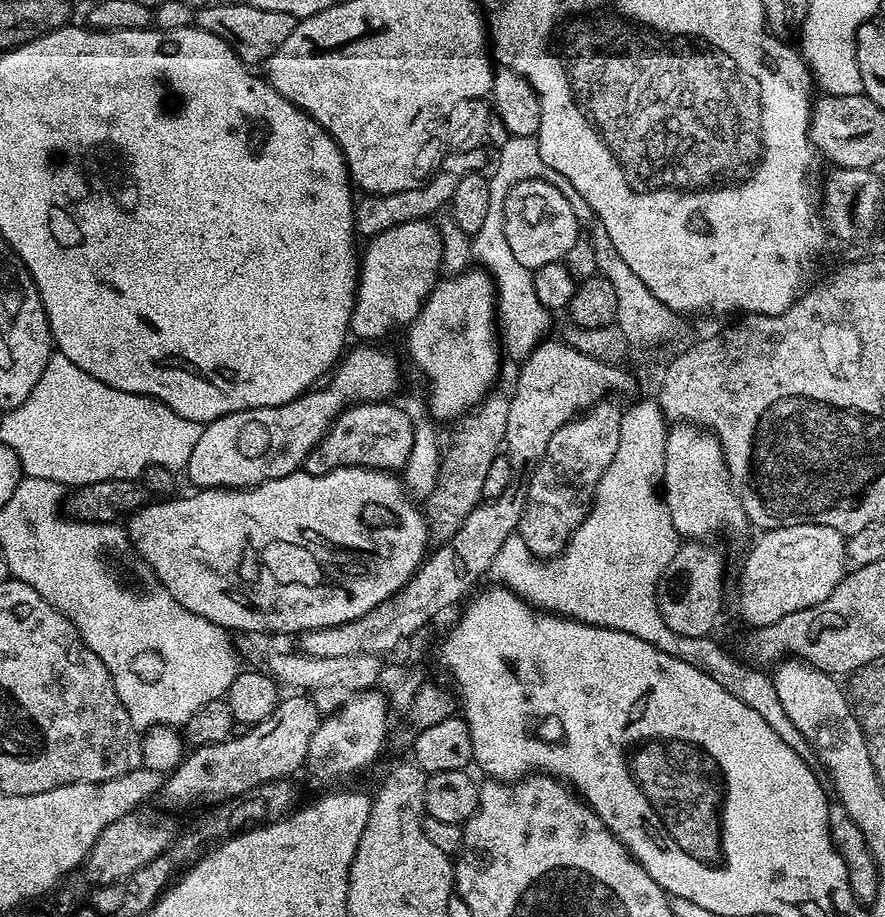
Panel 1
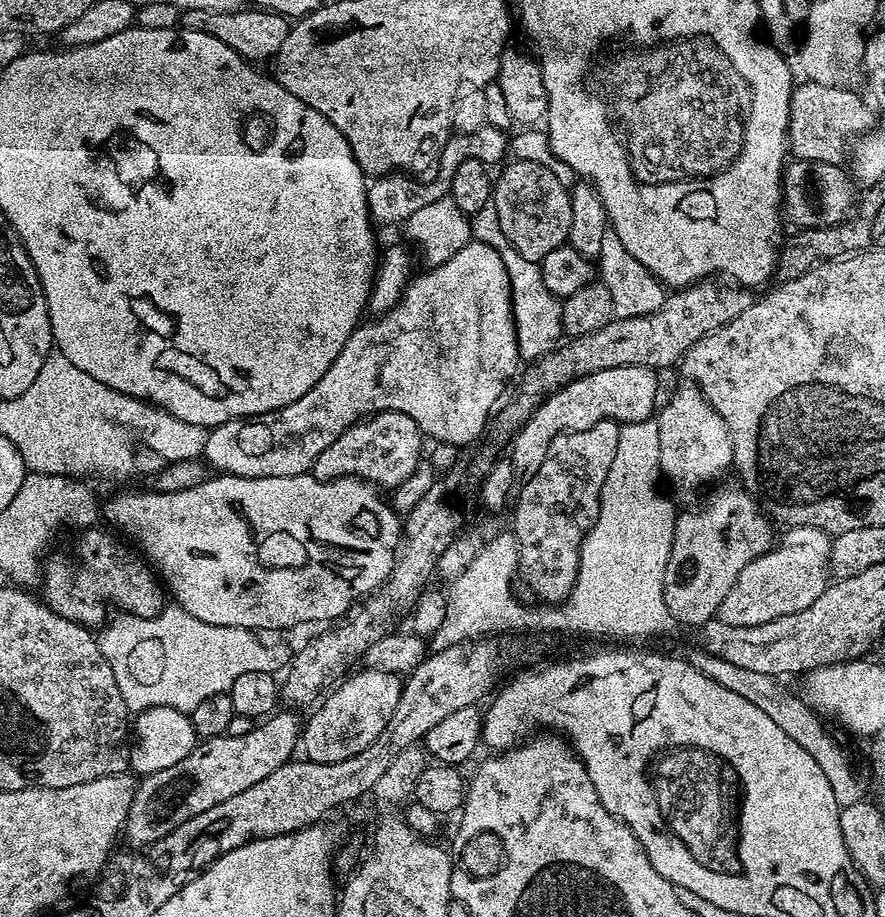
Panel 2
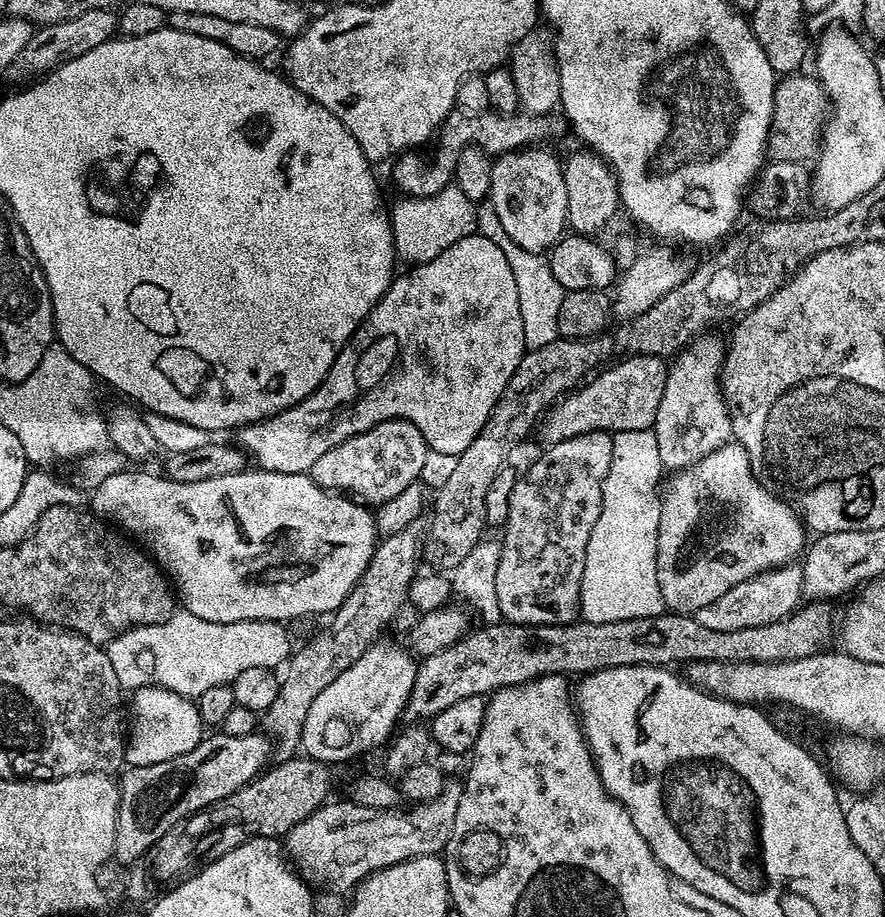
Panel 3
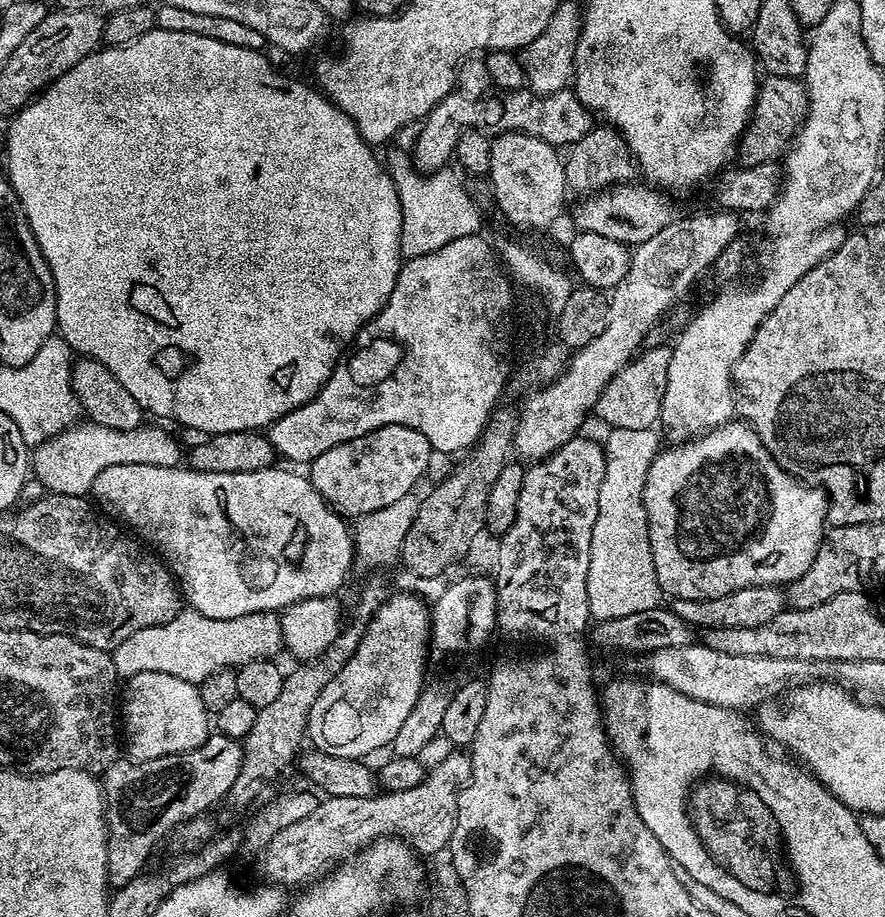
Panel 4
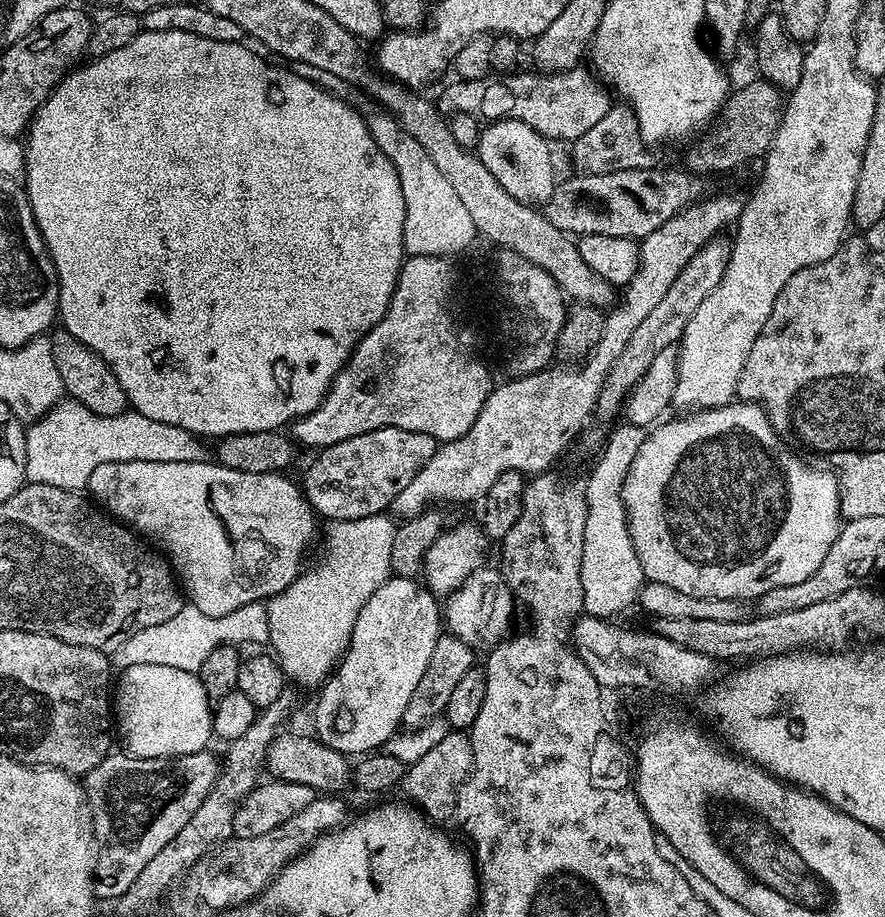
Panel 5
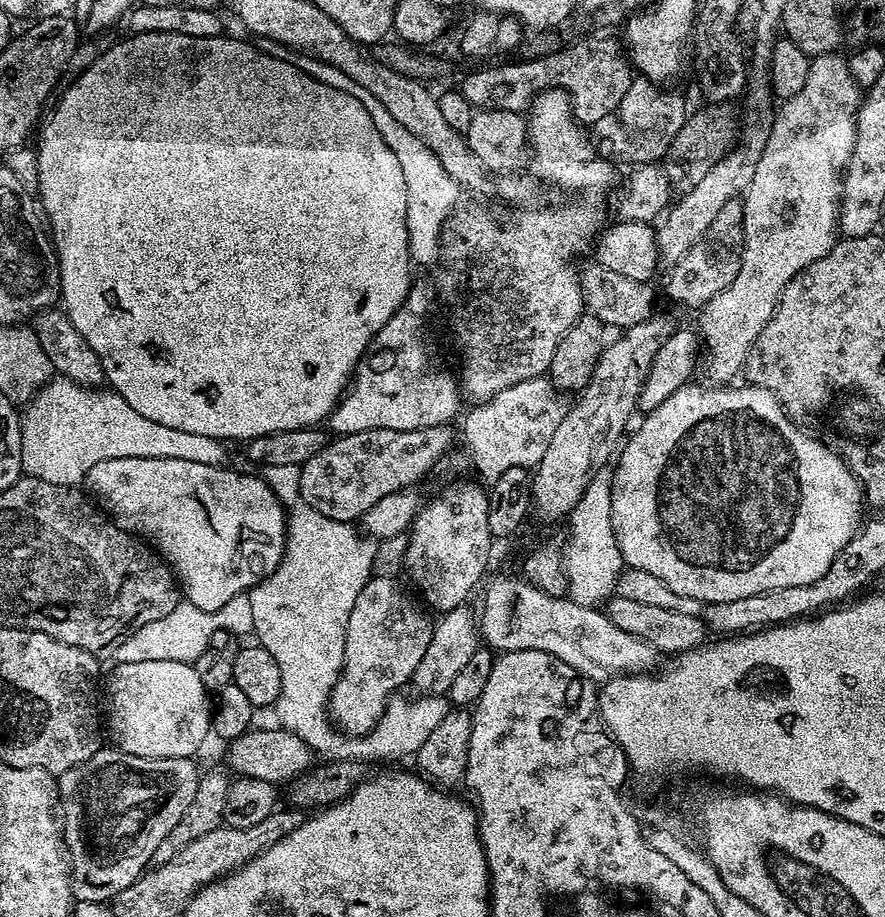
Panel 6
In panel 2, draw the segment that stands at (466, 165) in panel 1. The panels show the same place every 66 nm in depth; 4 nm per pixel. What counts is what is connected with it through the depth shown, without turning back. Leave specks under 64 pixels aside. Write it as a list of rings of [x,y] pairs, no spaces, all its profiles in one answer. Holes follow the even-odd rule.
[[[485,126],[474,130],[472,133],[456,132],[449,135],[439,161],[435,165],[434,171],[427,177],[429,180],[425,184],[419,184],[416,181],[419,179],[413,178],[408,174],[389,174],[375,177],[368,184],[368,214],[372,217],[373,225],[403,225],[404,220],[410,218],[410,214],[414,214],[415,211],[422,210],[422,206],[430,206],[430,202],[438,202],[445,199],[452,191],[454,170],[458,170],[458,166],[462,162],[481,160],[483,164],[489,166],[499,165],[505,159],[503,156],[506,156],[506,153],[509,151],[509,139],[509,133],[503,128]]]

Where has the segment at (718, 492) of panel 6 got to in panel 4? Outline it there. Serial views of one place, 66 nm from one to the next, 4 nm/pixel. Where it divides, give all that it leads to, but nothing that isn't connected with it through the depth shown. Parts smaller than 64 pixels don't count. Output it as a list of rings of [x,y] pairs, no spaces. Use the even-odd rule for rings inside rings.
[[[743,422],[723,424],[710,429],[703,436],[698,436],[694,440],[687,440],[684,444],[672,444],[657,452],[654,462],[646,474],[644,505],[648,519],[650,554],[654,558],[654,574],[660,583],[661,593],[665,597],[677,600],[722,598],[722,594],[734,594],[734,590],[746,590],[754,586],[787,586],[802,574],[806,574],[810,562],[814,562],[816,551],[826,536],[828,497],[821,489],[809,486],[789,474],[766,450],[766,446],[758,438],[756,431]]]

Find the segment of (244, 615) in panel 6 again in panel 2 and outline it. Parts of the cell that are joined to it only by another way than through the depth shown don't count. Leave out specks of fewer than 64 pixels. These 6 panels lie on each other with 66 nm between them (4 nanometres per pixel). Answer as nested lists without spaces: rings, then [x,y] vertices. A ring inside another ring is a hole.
[[[166,606],[154,618],[127,614],[114,616],[99,629],[98,639],[102,658],[110,662],[110,670],[114,670],[114,682],[118,682],[118,690],[122,690],[122,698],[132,714],[145,712],[154,706],[170,706],[179,712],[191,714],[194,706],[198,706],[198,702],[203,702],[205,698],[228,693],[242,674],[262,671],[276,674],[279,668],[280,671],[287,669],[290,663],[290,651],[286,645],[263,644],[256,637],[259,635],[250,628],[214,626],[210,622],[202,622],[178,606]]]

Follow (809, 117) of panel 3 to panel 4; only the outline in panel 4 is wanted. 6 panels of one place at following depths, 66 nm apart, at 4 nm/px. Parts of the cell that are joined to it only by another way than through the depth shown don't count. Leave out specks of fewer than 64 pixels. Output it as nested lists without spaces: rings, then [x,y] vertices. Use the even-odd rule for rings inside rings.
[[[765,75],[756,89],[756,105],[752,117],[738,141],[738,160],[741,165],[776,162],[788,151],[804,117],[808,115],[808,89],[803,79]]]

